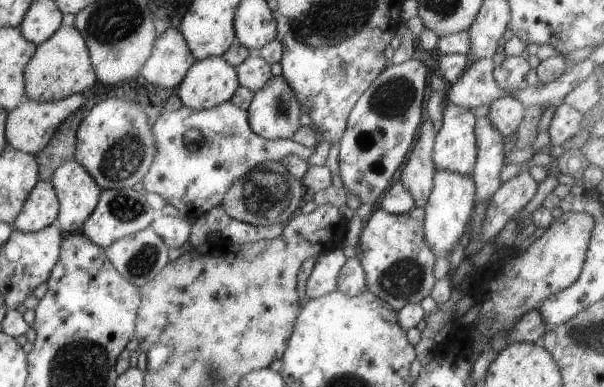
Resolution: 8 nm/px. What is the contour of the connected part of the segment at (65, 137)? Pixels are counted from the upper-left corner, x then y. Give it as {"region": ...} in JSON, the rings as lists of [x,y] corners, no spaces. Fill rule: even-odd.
{"region":[[[86,105],[69,113],[55,129],[47,144],[34,155],[38,164],[39,180],[49,181],[53,171],[61,163],[74,158],[76,130],[88,108]]]}

